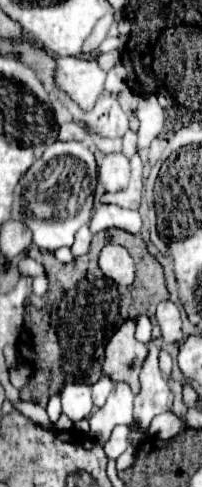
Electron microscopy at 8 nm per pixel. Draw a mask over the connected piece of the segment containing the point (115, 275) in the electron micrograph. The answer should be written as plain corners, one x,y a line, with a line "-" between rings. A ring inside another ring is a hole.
105,246
99,256
99,268
111,280
121,286
129,286
135,278
133,258
123,246

